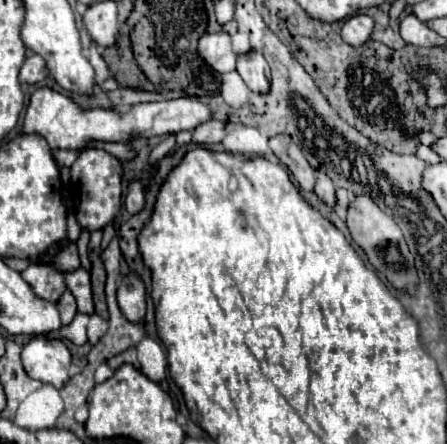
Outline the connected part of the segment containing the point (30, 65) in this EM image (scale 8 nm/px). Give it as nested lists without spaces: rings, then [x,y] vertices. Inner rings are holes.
[[[30,55],[26,57],[22,69],[20,69],[20,81],[24,83],[40,83],[48,77],[48,67],[46,61],[40,55]]]

